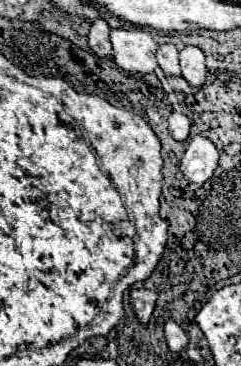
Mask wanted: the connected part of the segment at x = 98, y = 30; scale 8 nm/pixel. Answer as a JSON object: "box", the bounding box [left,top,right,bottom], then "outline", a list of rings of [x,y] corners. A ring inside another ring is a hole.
{"box":[89,16,111,58],"outline":[[[99,16],[97,20],[91,22],[89,28],[89,48],[99,56],[99,58],[111,58],[111,40],[109,40],[109,24]]]}

